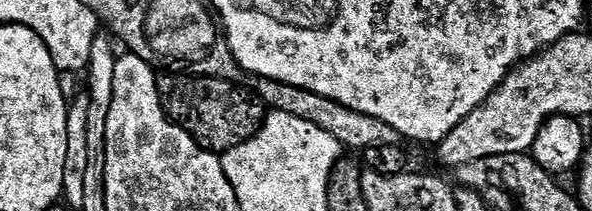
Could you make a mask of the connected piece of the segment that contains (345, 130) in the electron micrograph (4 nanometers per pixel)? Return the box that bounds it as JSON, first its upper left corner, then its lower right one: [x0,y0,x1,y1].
[251,78,402,153]

